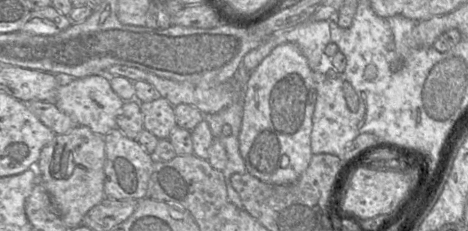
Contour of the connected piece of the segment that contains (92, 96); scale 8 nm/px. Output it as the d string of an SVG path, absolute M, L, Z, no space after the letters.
M106 73L74 78L66 85L60 85L54 104L67 114L76 126L88 127L93 133L105 136L116 127L116 117L124 101L113 91Z

